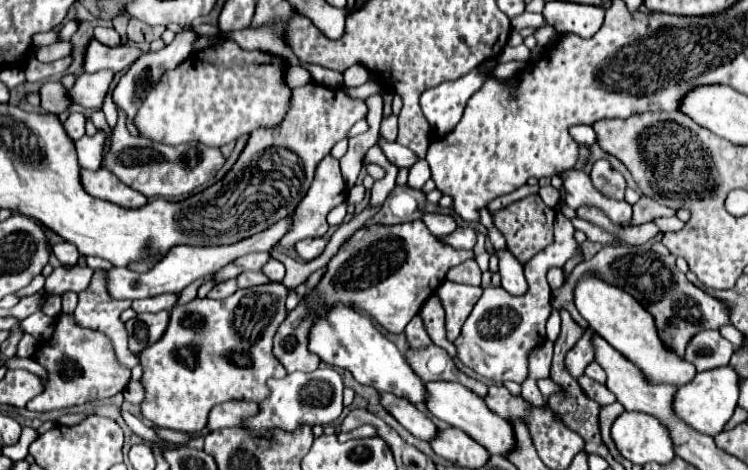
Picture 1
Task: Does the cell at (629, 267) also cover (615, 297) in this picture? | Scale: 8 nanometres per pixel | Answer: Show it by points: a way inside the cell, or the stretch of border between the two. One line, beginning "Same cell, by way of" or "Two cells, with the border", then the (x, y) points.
Two cells, with the border (581, 277), (587, 274), (596, 274), (603, 277), (606, 283), (614, 284), (616, 287), (622, 288), (625, 292), (631, 294), (651, 315)

